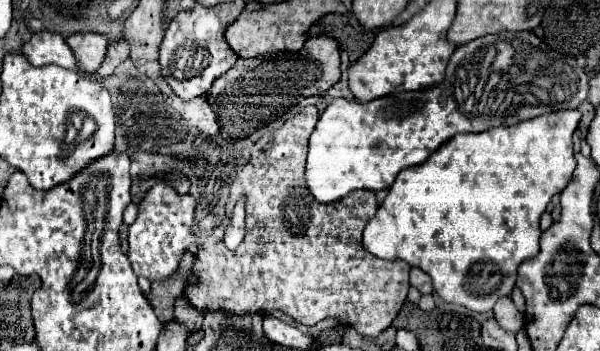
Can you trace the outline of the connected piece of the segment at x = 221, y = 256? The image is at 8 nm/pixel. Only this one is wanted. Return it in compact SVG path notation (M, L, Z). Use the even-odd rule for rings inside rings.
M314 105L304 107L296 117L286 121L280 129L268 133L252 147L248 165L236 175L230 185L230 197L226 203L226 219L206 237L196 255L190 285L184 295L200 311L232 311L232 313L268 313L282 311L296 323L316 325L326 317L334 317L340 323L352 325L360 335L380 335L398 315L408 293L410 265L404 261L384 261L374 257L362 247L362 231L366 223L376 215L376 193L368 189L352 191L346 199L336 203L318 203L308 195L304 185L308 137L318 121L320 113ZM240 197L246 197L246 237L236 251L224 245L224 229L232 219L232 209Z

